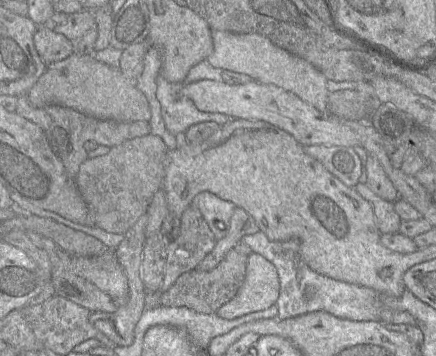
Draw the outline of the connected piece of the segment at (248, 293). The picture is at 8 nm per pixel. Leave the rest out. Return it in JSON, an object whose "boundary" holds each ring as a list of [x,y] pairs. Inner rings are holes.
{"boundary":[[[258,253],[248,255],[246,274],[236,295],[222,305],[216,314],[224,319],[265,310],[278,299],[280,281],[274,264]]]}

